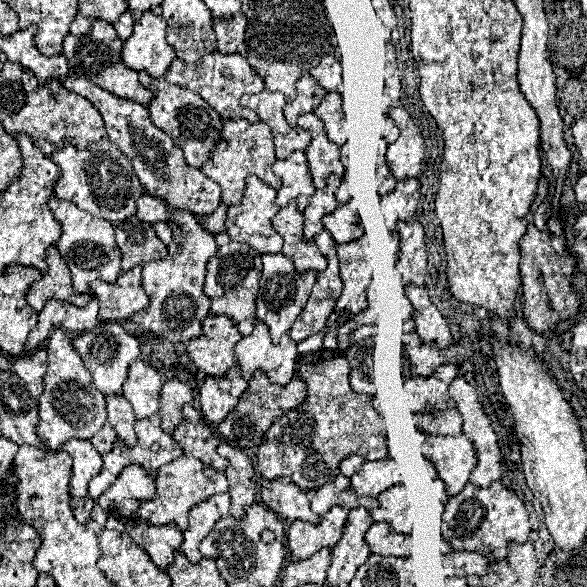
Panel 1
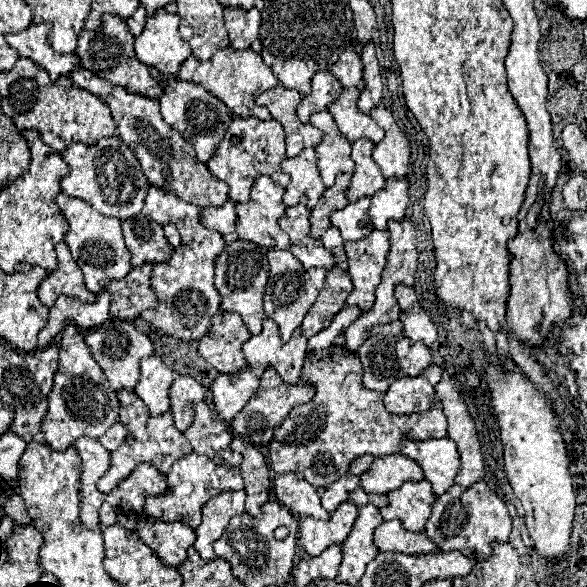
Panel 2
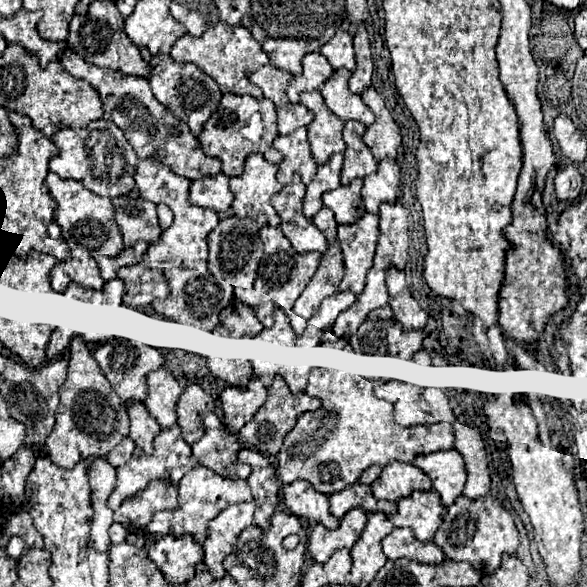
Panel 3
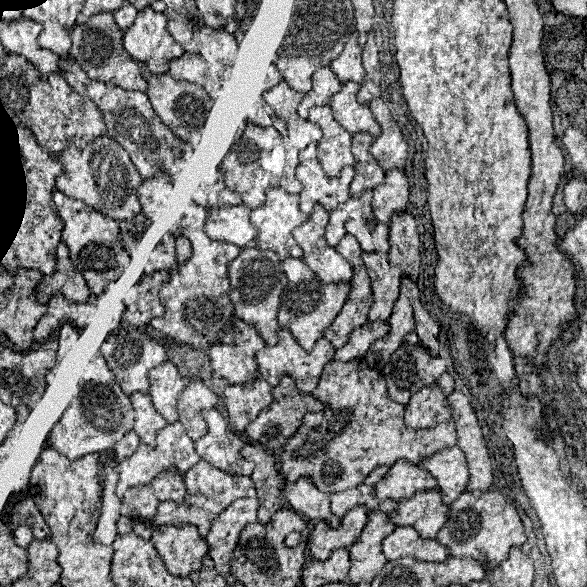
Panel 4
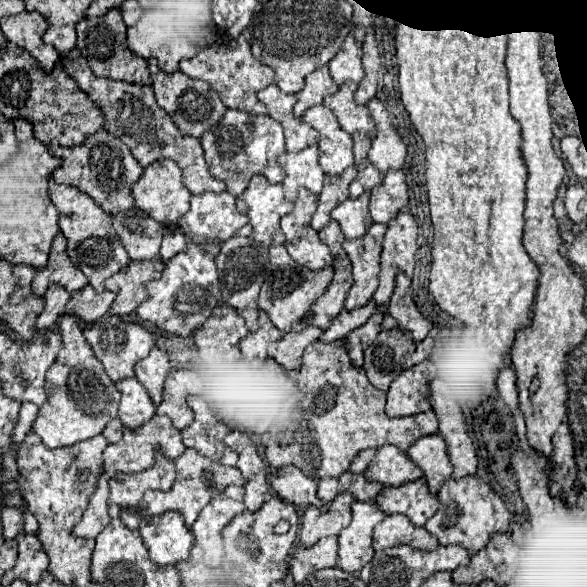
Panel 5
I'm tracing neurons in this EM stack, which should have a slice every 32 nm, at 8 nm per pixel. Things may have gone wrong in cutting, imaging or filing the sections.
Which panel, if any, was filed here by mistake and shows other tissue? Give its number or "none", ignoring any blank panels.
none

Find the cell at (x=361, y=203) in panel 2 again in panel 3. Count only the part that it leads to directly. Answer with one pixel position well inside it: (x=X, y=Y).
(x=347, y=202)

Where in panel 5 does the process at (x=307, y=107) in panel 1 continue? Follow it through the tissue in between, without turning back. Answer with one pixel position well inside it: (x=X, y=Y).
(x=317, y=86)

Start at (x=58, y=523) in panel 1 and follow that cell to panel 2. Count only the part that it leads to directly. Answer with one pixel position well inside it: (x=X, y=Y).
(x=50, y=481)

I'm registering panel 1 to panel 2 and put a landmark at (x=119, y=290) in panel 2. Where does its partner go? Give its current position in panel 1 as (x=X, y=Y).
(x=109, y=291)

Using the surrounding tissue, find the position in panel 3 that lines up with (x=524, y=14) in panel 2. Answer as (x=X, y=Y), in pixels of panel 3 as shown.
(x=515, y=2)

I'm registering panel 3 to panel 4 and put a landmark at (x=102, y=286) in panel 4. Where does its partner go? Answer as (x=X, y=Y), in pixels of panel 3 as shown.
(x=114, y=270)

